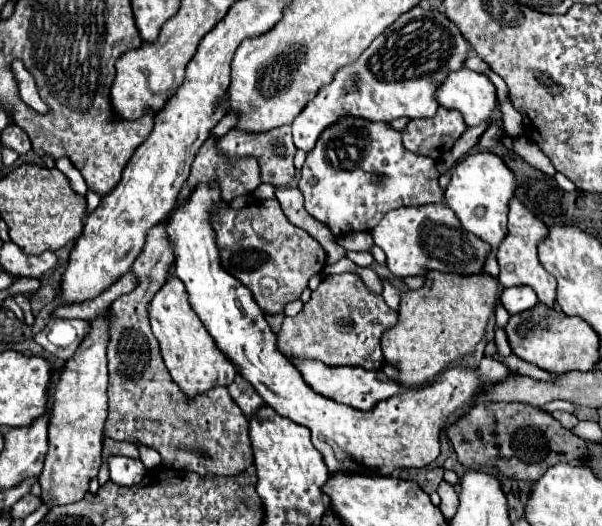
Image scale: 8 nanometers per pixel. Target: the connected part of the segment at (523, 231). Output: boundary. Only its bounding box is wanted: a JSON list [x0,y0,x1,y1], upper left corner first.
[498,199,556,307]

